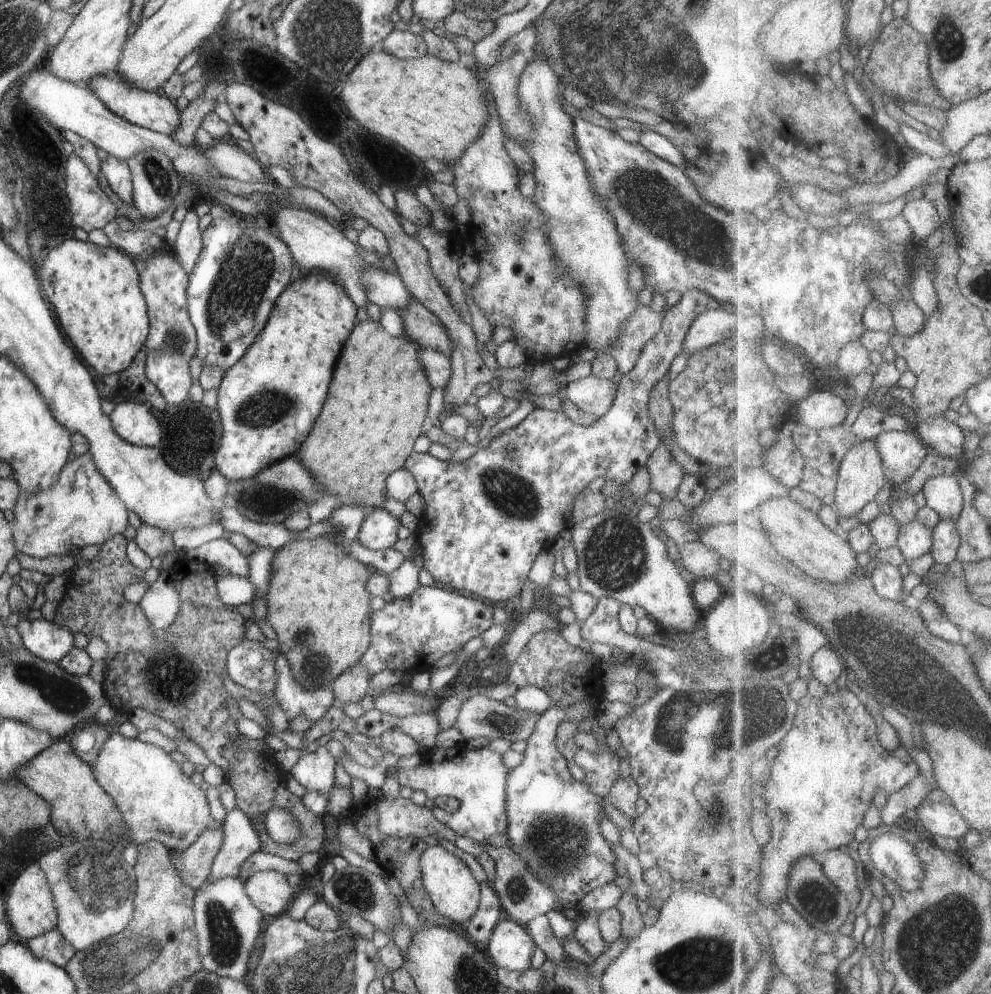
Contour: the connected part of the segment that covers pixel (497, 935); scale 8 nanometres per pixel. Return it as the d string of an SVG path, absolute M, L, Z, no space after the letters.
M504 916L492 928L485 952L497 967L524 972L532 969L536 944L525 927Z

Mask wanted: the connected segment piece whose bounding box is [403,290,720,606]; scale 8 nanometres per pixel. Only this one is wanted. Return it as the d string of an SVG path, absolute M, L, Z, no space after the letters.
M692 290L687 291L678 304L665 308L660 333L643 347L635 368L624 374L616 385L617 392L608 413L588 428L574 424L562 411L536 407L518 426L498 433L489 447L478 449L462 464L437 459L429 452L410 454L403 469L414 476L417 492L426 504L421 516L424 520L415 540L420 546L423 568L431 574L436 586L468 594L493 606L515 601L529 581L532 564L539 552L549 549L561 531L574 526L572 514L576 496L597 477L619 485L628 484L663 442L650 419L650 392L665 378L673 360L681 354L692 322L706 310L719 308L719 304L712 296Z

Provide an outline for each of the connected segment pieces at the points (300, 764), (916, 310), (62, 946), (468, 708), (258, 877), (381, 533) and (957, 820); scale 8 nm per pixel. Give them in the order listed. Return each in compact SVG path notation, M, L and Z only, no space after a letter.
M321 741L309 750L308 755L298 760L290 770L289 777L304 786L306 792L328 795L335 783L336 762L324 741Z
M900 298L898 303L892 303L890 306L894 312L898 334L915 336L926 329L929 317L914 299Z
M58 929L46 932L42 936L36 936L26 943L32 956L38 956L40 960L49 960L54 966L64 968L70 959L76 954L74 946L64 940L64 936Z
M475 693L462 704L453 727L462 733L466 741L474 740L474 738L487 738L490 741L503 738L513 743L527 741L535 730L539 716L523 709L508 707L504 701L497 701Z
M258 871L248 877L244 885L248 898L252 904L258 908L267 918L280 916L290 910L291 904L294 901L298 890L290 886L288 878L285 875L276 871Z
M373 509L367 513L357 539L364 548L378 552L396 544L400 519L386 509Z
M924 802L917 809L919 822L925 826L929 836L965 838L972 830L971 823L953 802Z

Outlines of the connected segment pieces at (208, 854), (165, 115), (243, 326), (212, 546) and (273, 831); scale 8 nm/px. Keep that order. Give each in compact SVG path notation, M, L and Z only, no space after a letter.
M206 830L184 850L184 852L169 852L170 862L178 869L182 882L195 891L201 888L210 876L212 863L224 840L224 832Z
M116 70L106 72L104 75L97 75L91 79L86 86L91 92L119 118L130 122L130 124L149 129L156 133L172 135L179 126L180 112L172 100L168 99L161 92L149 92L127 83Z
M231 211L229 219L212 221L203 232L203 248L189 274L186 290L189 318L196 330L196 356L200 358L202 368L220 367L226 372L244 356L264 329L278 296L291 284L295 264L287 244L276 236L274 229L263 225L262 220Z
M225 540L209 541L197 549L187 551L186 558L209 565L220 565L232 575L249 576L249 562L234 546Z
M270 808L264 820L268 836L278 844L294 844L302 836L302 828L296 818L282 808Z

